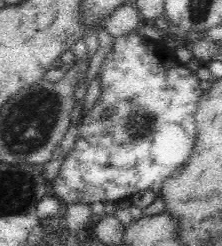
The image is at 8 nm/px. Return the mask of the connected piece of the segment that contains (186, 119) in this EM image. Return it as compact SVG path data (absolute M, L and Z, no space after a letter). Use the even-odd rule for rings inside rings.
M131 32L113 40L111 52L102 61L98 75L101 95L93 109L83 117L69 157L61 164L56 178L48 182L49 194L55 195L61 202L89 206L97 202L105 204L129 199L144 189L153 190L159 195L163 182L187 161L195 146L194 113L204 93L195 70L187 70L176 58L174 50L162 41ZM111 108L115 109L114 114L105 117L105 110Z

